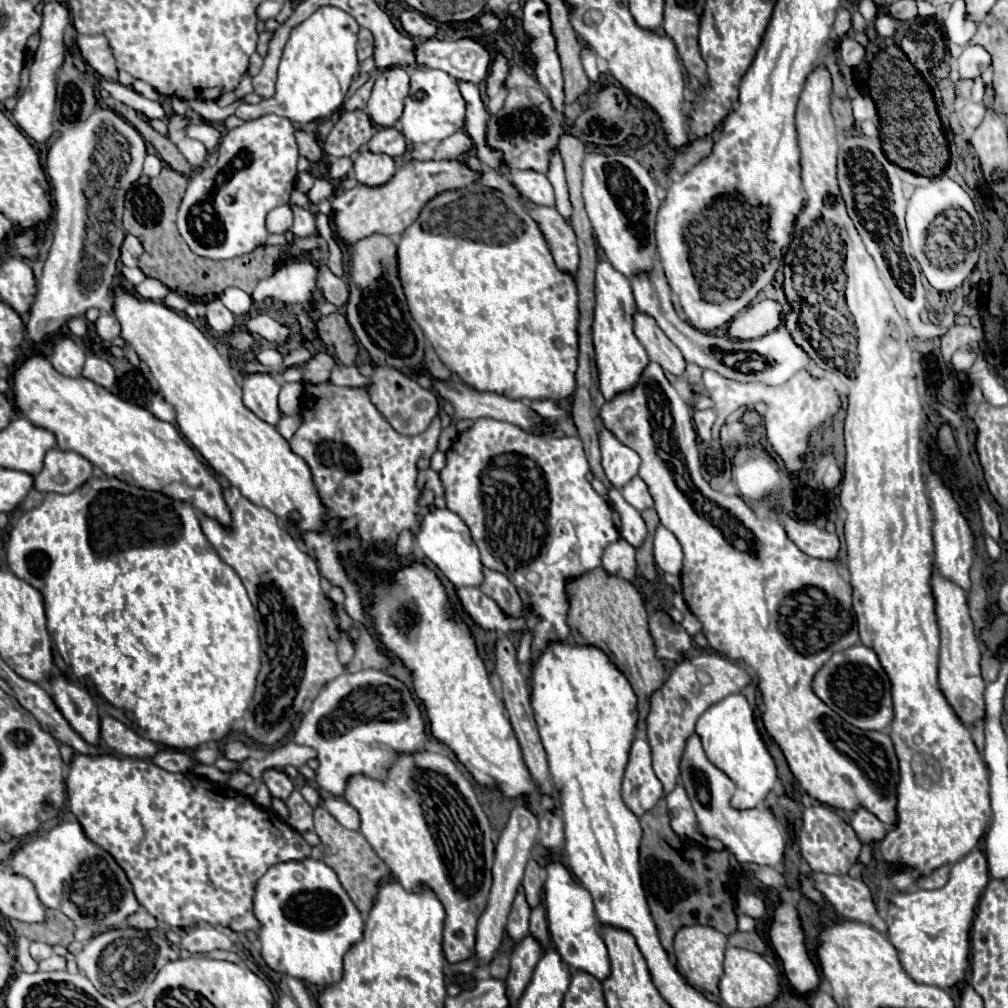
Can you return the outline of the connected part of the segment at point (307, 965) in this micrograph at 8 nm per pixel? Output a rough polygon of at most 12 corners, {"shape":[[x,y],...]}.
{"shape":[[322,860],[256,884],[264,962],[340,982],[364,920]]}

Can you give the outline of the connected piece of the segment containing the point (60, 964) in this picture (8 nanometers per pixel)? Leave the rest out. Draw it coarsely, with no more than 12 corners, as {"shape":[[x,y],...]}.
{"shape":[[54,954],[40,970],[66,970],[66,960]]}

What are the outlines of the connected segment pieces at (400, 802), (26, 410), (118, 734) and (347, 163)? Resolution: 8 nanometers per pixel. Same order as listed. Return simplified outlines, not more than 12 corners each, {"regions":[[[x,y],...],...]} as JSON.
{"regions":[[[450,758],[352,776],[360,832],[446,910],[450,964],[476,954],[488,816]],[[44,356],[16,406],[110,478],[230,526],[174,424]],[[104,716],[104,744],[118,756],[152,760],[152,740]],[[352,158],[330,160],[330,176],[346,178],[354,166]]]}

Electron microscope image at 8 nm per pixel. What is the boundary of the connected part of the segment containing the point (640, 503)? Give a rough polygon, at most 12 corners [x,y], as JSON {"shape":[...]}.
{"shape":[[640,476],[632,478],[622,496],[636,510],[654,506],[648,486]]}

